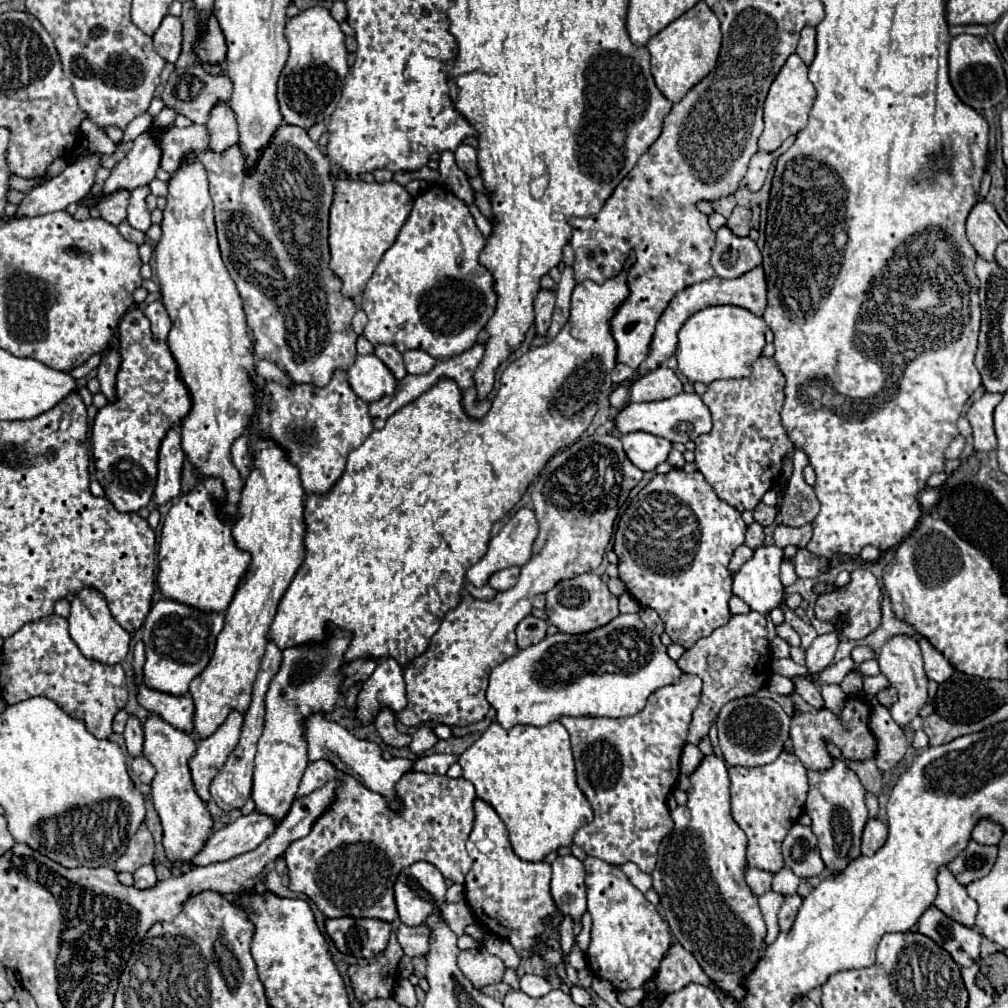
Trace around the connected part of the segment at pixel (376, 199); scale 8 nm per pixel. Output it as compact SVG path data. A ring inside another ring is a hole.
M355 179L335 181L335 197L329 219L329 247L331 247L331 269L343 279L343 295L355 297L363 293L369 277L373 275L381 255L395 243L399 229L403 227L413 197L403 185L395 181L387 183L363 183Z

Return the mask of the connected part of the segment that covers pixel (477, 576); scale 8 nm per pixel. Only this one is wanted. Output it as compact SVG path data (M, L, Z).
M527 507L519 509L519 511L503 525L503 529L499 531L499 535L491 539L485 557L483 557L481 561L477 561L473 567L469 567L469 571L467 571L467 581L473 583L475 587L483 587L495 571L501 571L501 569L505 569L505 567L513 567L513 565L523 567L523 565L531 559L531 547L533 547L533 541L535 541L535 537L537 537L537 531L539 531L539 523L537 523L535 513L533 513L531 509L527 509Z

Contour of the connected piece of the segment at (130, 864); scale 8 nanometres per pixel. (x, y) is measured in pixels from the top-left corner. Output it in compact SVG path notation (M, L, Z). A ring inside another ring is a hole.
M141 823L139 831L133 835L133 839L127 845L127 851L117 859L115 871L129 871L129 873L133 873L141 865L153 861L153 851L155 851L153 835L149 833L147 825Z

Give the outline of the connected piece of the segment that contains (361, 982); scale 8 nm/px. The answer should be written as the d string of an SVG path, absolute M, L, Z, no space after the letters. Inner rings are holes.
M391 935L387 949L383 955L369 965L351 965L349 977L353 981L355 995L361 1003L367 1003L377 997L391 997L395 987L397 963L403 957L403 949L397 943L395 935Z

